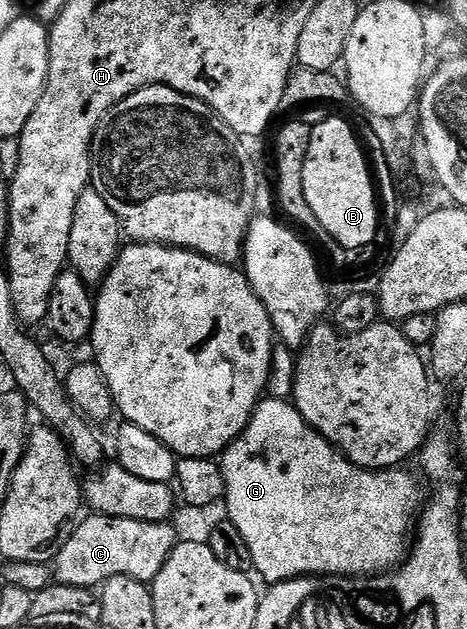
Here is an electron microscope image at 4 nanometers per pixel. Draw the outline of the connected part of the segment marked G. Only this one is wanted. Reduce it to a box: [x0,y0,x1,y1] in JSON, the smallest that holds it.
[220,398,423,585]

